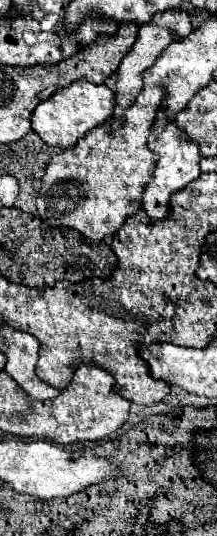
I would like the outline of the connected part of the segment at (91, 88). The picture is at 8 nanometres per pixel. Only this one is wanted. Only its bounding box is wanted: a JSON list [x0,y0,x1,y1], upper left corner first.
[32,82,114,148]

